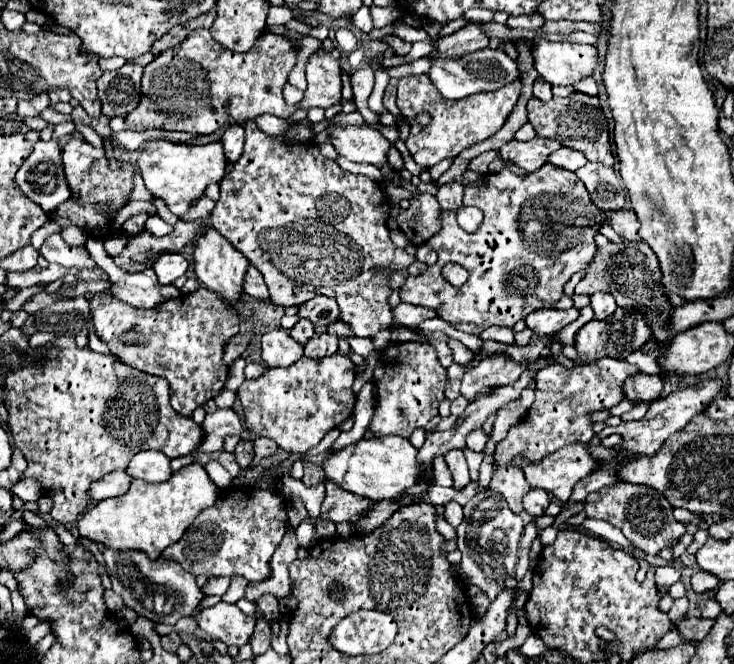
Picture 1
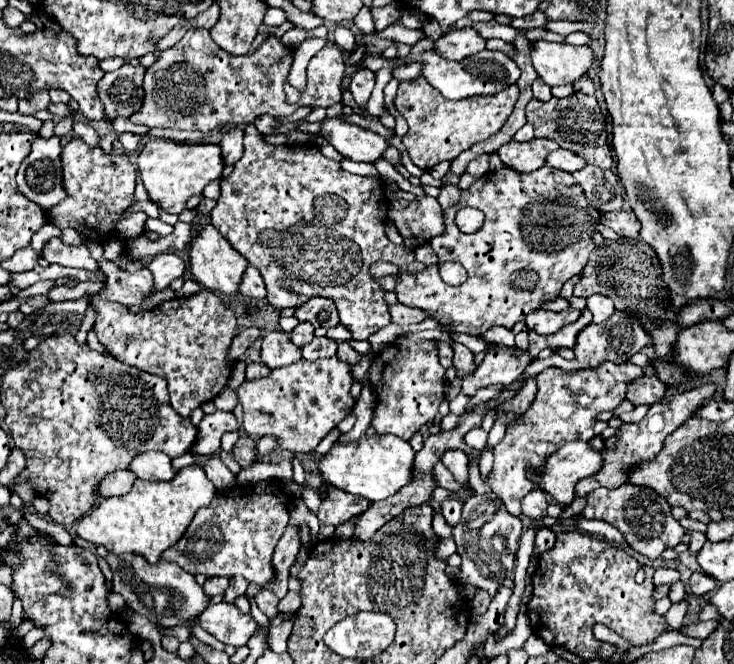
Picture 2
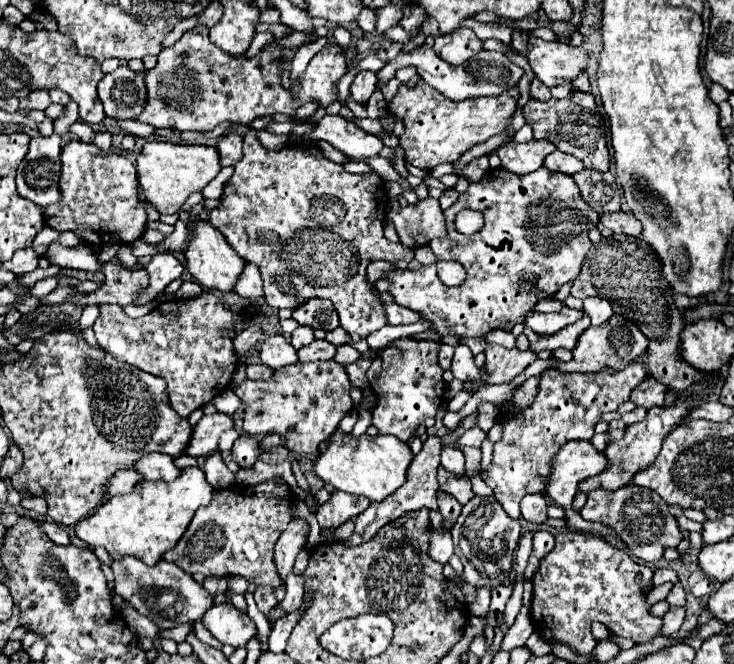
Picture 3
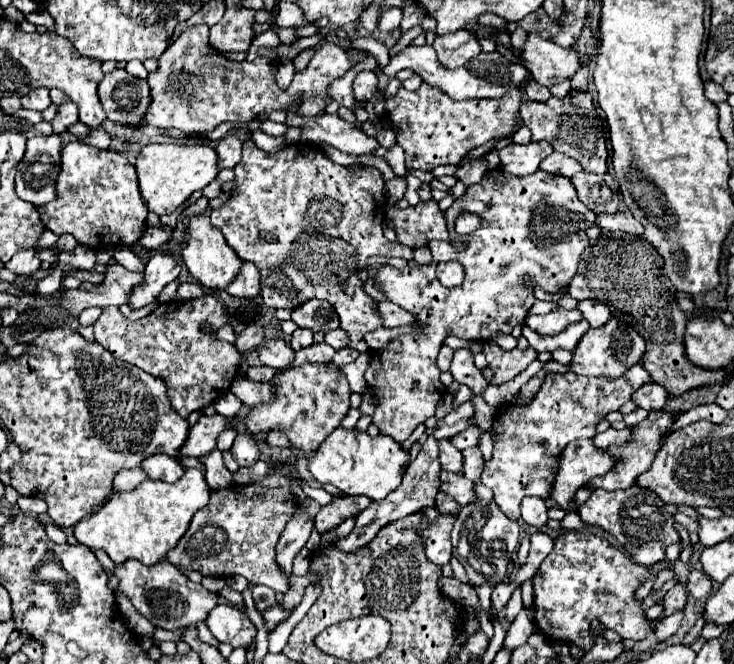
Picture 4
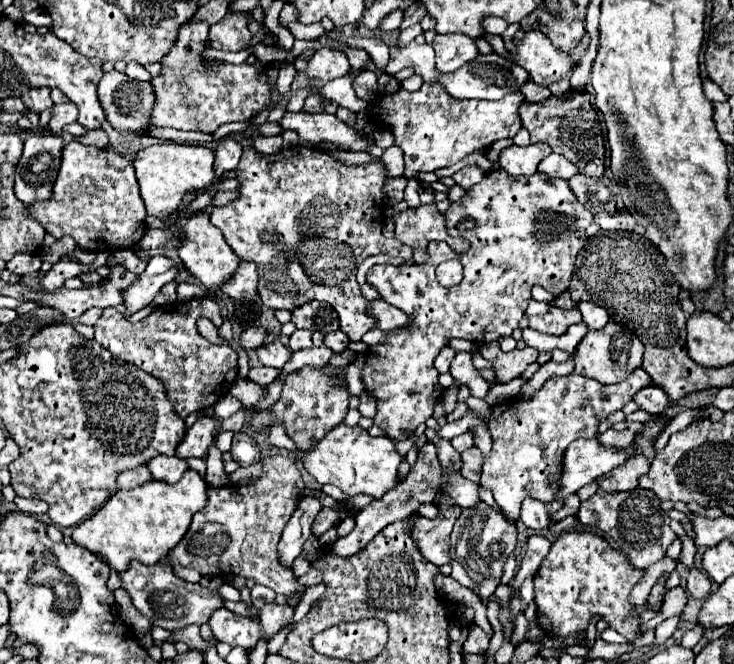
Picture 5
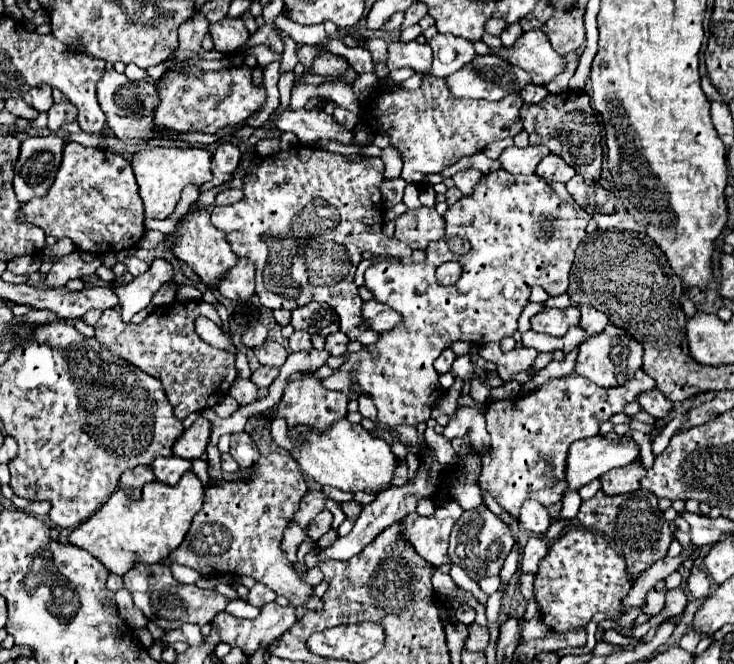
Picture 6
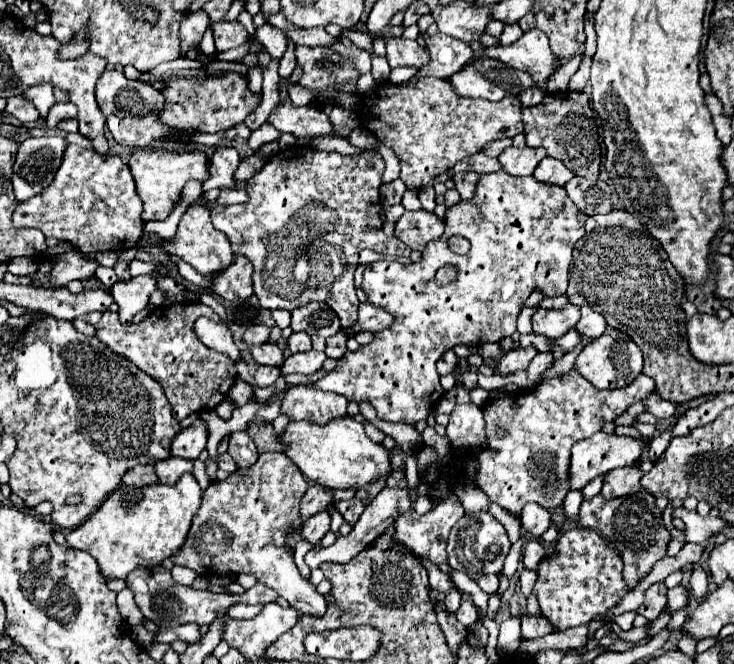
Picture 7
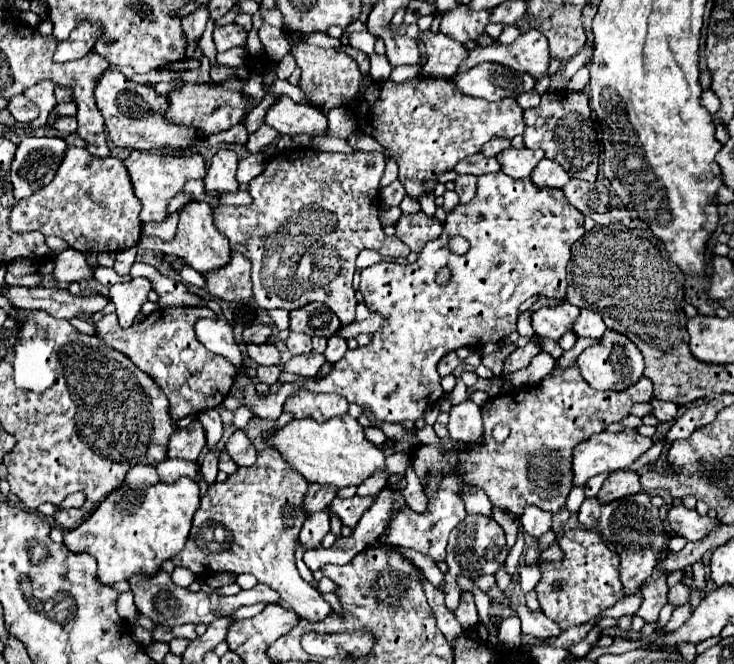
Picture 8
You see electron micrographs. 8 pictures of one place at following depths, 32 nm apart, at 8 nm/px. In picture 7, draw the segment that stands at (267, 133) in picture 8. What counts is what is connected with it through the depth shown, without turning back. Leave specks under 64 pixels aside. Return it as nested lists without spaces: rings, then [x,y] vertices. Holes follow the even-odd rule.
[[[265,122],[260,128],[254,130],[249,139],[248,145],[254,151],[257,152],[261,145],[277,140],[282,133],[280,133],[269,122]]]

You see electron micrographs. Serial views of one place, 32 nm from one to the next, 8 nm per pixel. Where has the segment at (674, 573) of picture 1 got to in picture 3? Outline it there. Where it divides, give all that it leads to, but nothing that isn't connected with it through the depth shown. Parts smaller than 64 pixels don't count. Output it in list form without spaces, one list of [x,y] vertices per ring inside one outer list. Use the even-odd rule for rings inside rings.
[[[660,568],[654,571],[653,586],[658,587],[664,583],[676,583],[678,581],[677,573],[672,569]]]

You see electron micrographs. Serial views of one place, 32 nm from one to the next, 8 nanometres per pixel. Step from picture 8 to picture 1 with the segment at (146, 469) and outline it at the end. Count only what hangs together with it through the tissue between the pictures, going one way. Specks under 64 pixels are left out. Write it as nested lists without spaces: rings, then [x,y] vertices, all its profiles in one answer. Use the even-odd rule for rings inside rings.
[[[112,472],[96,482],[92,482],[90,486],[90,500],[92,502],[98,502],[98,500],[104,500],[104,498],[110,498],[110,496],[120,496],[128,490],[128,484],[130,484],[130,476],[126,472]]]

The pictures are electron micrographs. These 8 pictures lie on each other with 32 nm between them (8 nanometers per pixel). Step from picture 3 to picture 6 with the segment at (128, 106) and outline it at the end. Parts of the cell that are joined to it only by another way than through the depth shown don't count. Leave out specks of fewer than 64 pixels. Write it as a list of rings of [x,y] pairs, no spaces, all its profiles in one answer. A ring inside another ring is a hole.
[[[108,70],[98,82],[98,102],[106,114],[108,126],[118,138],[134,138],[136,142],[154,138],[156,126],[152,124],[152,112],[156,110],[156,104],[158,104],[154,84],[136,82],[136,80],[130,80],[126,74]]]

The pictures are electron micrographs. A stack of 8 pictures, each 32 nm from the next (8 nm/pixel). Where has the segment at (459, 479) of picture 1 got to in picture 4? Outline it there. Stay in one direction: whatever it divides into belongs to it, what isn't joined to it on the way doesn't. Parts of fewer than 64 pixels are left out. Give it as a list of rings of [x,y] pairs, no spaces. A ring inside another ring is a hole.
[[[440,440],[440,464],[448,472],[462,472],[462,452],[450,444],[450,440]]]

